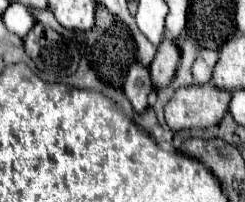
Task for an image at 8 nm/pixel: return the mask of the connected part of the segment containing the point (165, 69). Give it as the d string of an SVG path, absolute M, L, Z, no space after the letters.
M164 36L162 44L156 50L156 56L150 64L150 74L152 74L152 82L156 88L168 86L168 82L174 78L176 66L180 62L180 50L178 44L172 42L168 36Z

